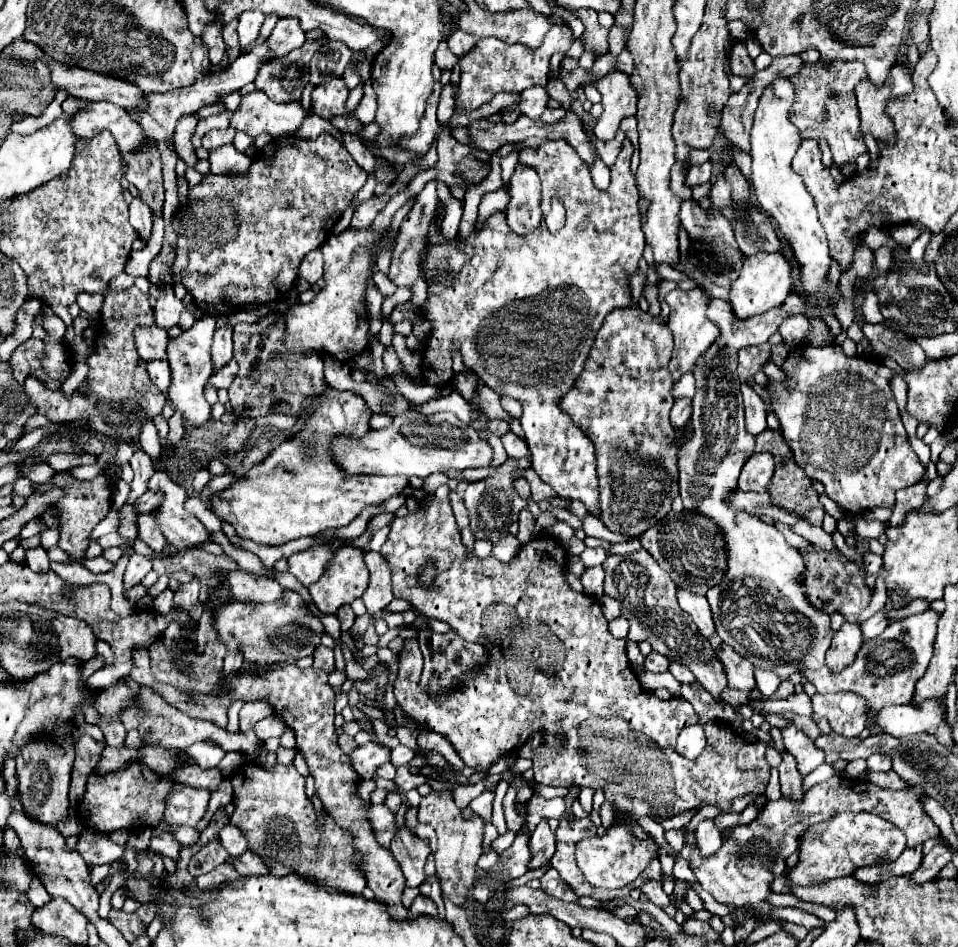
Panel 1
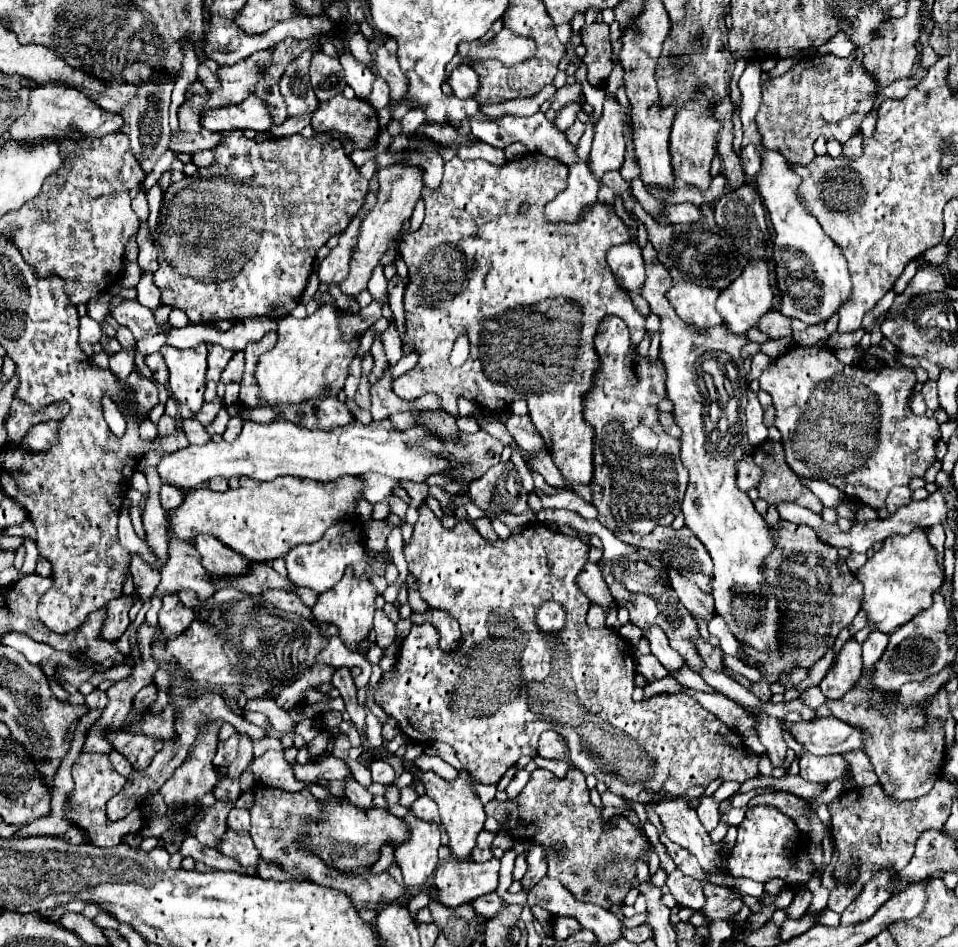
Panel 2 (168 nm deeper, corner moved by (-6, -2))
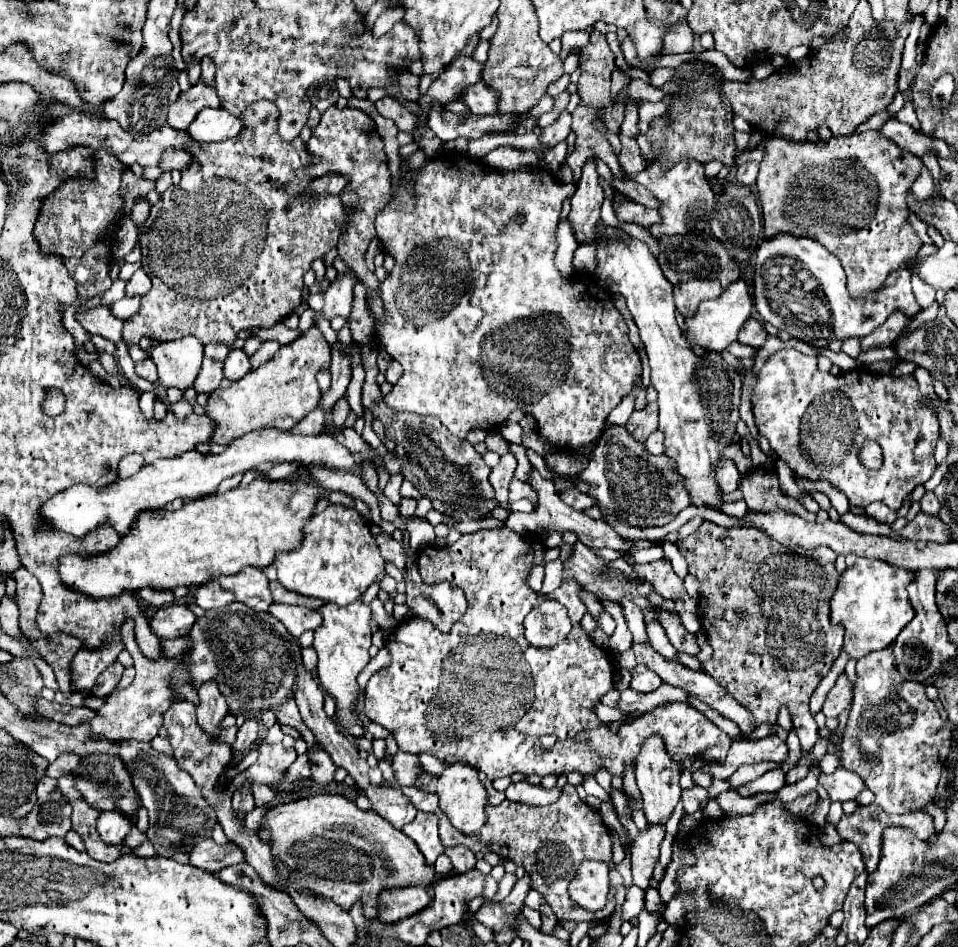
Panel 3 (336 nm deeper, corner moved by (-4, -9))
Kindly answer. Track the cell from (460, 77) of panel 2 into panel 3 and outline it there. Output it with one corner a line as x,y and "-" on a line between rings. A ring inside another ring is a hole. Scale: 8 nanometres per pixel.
483,82
467,86
461,94
461,102
469,106
471,114
495,114
497,112
497,94
487,90

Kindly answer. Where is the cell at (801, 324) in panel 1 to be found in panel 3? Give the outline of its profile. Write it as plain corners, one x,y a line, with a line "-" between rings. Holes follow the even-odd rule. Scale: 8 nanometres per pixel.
749,318
749,322
741,328
739,334
739,342
741,344
749,344
753,348
761,348
767,340
767,330
765,330
765,322
757,320
757,318

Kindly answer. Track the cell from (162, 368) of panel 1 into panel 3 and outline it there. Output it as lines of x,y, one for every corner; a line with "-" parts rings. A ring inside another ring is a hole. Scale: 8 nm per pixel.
145,360
145,362
135,364
135,372
137,372
141,378
149,380
149,382
157,382
157,368
155,368
155,364
153,364
151,360

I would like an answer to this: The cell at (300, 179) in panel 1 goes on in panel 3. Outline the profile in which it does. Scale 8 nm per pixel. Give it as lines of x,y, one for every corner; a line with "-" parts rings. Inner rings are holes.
261,100
251,104
241,116
245,118
245,130
237,138
217,144
197,144
189,150
195,156
193,166
185,168
181,182
167,188
151,208
141,252
143,270
149,274
153,286
141,298
141,310
127,320
129,326
125,326
123,334
127,346
139,344
141,336
165,342
189,334
197,336
203,344
225,342
231,346
239,330
279,324
301,304
303,274
311,268
311,262
323,258
327,250
337,246
347,226
351,210
343,206
341,194
307,198
285,190
283,182
293,180
297,170
309,168
313,154
309,154
301,138
291,142
281,140
275,128
277,108

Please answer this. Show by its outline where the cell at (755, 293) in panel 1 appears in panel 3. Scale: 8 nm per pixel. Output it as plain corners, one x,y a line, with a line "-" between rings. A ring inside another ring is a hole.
743,278
731,282
723,294
715,300
705,300
701,302
701,308
697,310
697,314
689,320
685,320
687,332
689,332
689,342
691,346
697,342
701,348
705,350
725,350
731,342
737,340
739,330
745,326
745,322
751,318
751,312
755,308
753,296
749,292
749,286

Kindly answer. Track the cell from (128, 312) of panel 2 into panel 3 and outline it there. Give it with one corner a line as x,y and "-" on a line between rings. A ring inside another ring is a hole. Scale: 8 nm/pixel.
97,306
85,314
79,314
77,320
89,334
99,334
111,342
119,342
123,338
123,326
125,320
111,314
109,308

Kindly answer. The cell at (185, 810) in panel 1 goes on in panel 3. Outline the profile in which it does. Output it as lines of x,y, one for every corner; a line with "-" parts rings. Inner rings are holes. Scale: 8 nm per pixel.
205,682
205,686
201,686
197,694
199,694
197,724
209,736
209,740
217,740
221,734
221,722
229,714
227,702
223,694
217,690
215,682

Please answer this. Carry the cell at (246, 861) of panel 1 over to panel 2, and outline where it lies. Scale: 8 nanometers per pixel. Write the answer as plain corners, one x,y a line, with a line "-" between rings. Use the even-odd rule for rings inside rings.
227,829
227,833
217,843
217,849
227,857
237,859
245,867
249,867
249,865
257,867
257,863
259,863
259,851
255,849
253,839
251,839
251,835
247,831

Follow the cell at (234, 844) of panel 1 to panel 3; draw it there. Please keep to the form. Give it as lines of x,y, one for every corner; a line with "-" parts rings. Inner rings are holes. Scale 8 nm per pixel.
241,788
235,796
233,796
233,810
239,810
239,814
247,814
255,808
255,802
253,802
253,796
251,796
251,790
249,788

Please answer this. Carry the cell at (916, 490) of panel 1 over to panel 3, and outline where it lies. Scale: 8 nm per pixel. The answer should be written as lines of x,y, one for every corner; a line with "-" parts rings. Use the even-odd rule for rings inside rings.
873,502
865,508
865,514
875,518
877,522
887,522
887,524
893,524
897,520
897,510
891,510
889,506
885,506
883,502

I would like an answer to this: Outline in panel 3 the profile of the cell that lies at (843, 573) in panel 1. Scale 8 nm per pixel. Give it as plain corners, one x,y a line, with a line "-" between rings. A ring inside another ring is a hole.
706,520
697,532
679,542
677,548
689,564
689,574
695,574
701,582
697,616
715,650
713,660
703,664
705,672
725,686
735,700
749,708
757,724
773,724
777,718
775,708
787,704
799,734
801,750
809,752
818,740
817,724
809,712
809,698
839,656
845,634
845,628
841,624
833,624
829,616
829,602
841,576
835,570
837,554
827,546
819,546
815,550
805,550
801,546
789,548
769,538
760,529
725,528

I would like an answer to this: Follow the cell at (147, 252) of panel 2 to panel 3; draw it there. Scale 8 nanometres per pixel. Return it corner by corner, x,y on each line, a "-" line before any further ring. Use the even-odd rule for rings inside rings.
139,268
133,276
131,276
131,280
127,282
127,296
135,296
135,294
145,294
145,292
149,292
149,288
151,288
151,278
147,276
147,272
143,270
143,268

